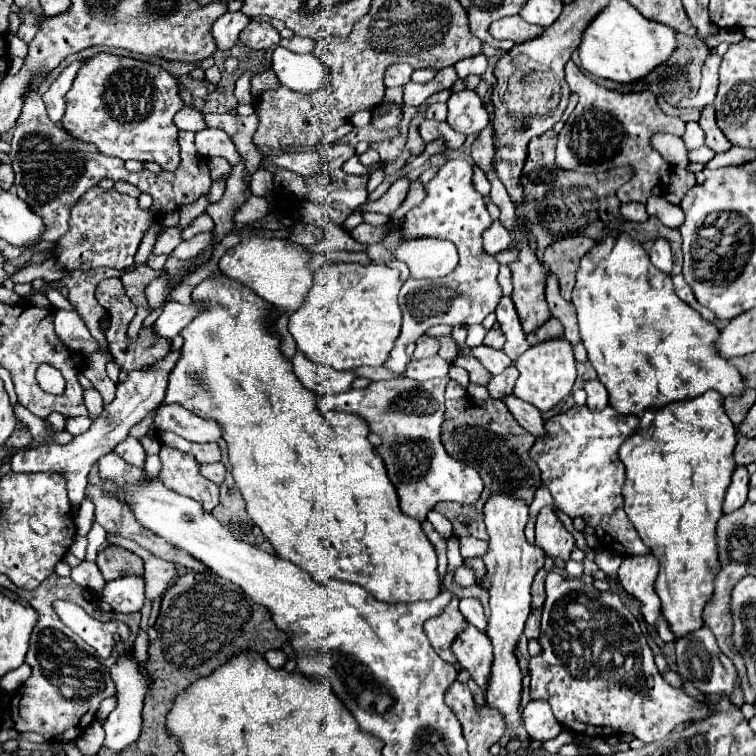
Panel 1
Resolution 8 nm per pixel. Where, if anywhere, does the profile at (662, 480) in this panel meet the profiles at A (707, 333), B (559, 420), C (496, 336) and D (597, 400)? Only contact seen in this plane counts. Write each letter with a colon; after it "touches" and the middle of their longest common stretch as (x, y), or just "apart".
A: touches (685, 398)
B: touches (623, 487)
C: apart
D: apart

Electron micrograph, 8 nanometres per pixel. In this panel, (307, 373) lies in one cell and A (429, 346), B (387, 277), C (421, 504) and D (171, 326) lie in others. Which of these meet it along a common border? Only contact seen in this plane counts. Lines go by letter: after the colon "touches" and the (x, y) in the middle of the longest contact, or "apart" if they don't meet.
A: apart
B: touches (323, 364)
C: touches (337, 393)
D: apart

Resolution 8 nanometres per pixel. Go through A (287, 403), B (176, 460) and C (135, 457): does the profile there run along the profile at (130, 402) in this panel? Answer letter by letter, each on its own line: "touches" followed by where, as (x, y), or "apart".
A: touches (165, 391)
B: apart
C: touches (120, 442)

